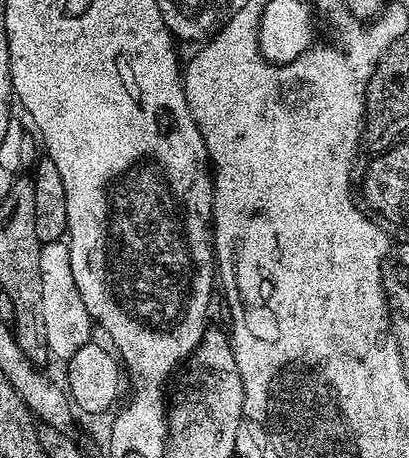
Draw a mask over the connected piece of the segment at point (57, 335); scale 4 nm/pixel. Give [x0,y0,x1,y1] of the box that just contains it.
[41,241,93,360]

